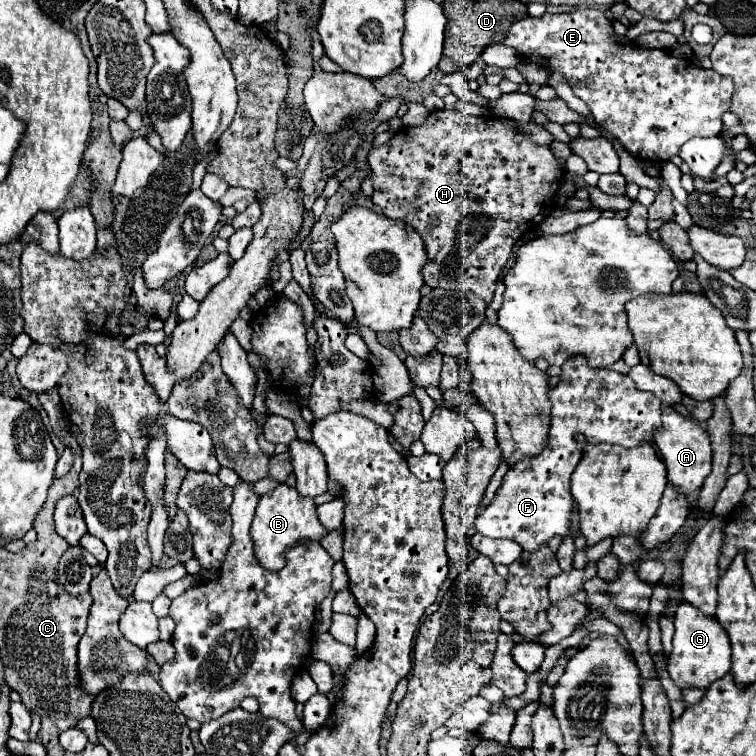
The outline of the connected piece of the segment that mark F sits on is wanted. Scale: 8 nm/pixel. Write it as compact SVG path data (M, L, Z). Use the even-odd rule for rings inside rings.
M570 357L564 365L562 365L562 371L566 373L566 379L562 379L556 389L551 389L548 393L548 397L552 402L550 417L552 417L552 423L550 423L550 447L544 449L544 453L540 453L540 457L528 457L528 461L520 461L520 465L516 465L516 469L508 469L506 473L506 481L500 485L500 489L496 491L492 503L486 507L486 515L478 515L476 517L476 529L478 533L486 535L486 537L502 537L502 539L514 539L522 545L522 549L526 551L536 551L540 545L548 543L554 535L560 535L560 537L566 537L568 531L570 531L570 515L572 515L572 493L570 493L570 475L572 471L576 469L580 457L582 457L582 445L578 443L578 437L582 435L588 443L614 443L614 445L622 445L622 447L636 447L640 443L650 443L654 445L652 441L652 429L656 425L660 425L660 401L656 401L656 397L652 397L652 393L644 393L644 391L638 391L634 387L634 381L628 377L628 375L622 375L622 373L616 373L612 369L588 369L584 357Z

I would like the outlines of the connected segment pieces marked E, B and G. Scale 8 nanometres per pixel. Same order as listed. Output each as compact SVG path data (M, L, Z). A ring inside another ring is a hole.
M594 7L558 15L544 13L542 17L524 17L512 25L504 43L518 49L526 61L542 65L548 71L562 71L572 91L590 107L594 121L614 133L624 149L640 161L666 163L672 155L678 155L688 139L720 135L722 115L730 111L730 99L734 95L734 81L730 77L722 77L714 69L704 69L688 59L674 57L664 49L638 49L634 43L624 43L624 37L614 33L606 13Z
M282 483L274 491L260 497L260 503L250 527L250 537L254 543L254 555L264 569L280 571L286 563L284 559L286 549L306 541L322 541L324 535L328 535L328 529L324 529L324 525L318 521L314 501L310 497L300 497L300 493L296 493L294 487L288 487Z
M682 603L676 609L674 617L676 633L674 633L674 651L668 659L668 673L672 681L680 687L698 687L708 689L714 681L722 679L730 671L730 645L728 635L720 629L720 623L714 617L700 617L696 607Z

